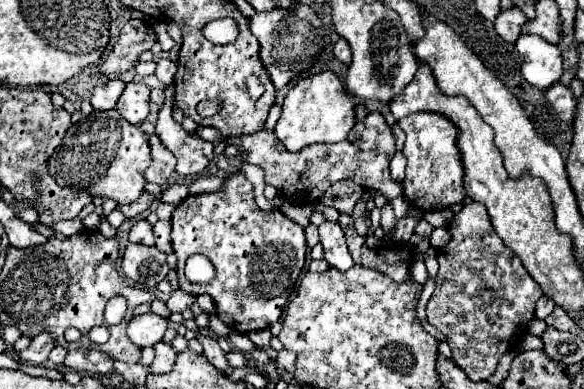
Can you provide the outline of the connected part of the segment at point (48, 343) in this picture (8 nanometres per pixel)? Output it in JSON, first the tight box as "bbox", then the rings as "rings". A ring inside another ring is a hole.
{"bbox":[19,332,55,366],"rings":[[[41,332],[37,336],[31,338],[31,344],[29,348],[25,348],[23,352],[19,352],[19,358],[27,364],[33,364],[33,366],[39,366],[43,362],[47,362],[49,358],[49,352],[55,348],[55,342],[53,338],[47,334],[47,332]]]}

